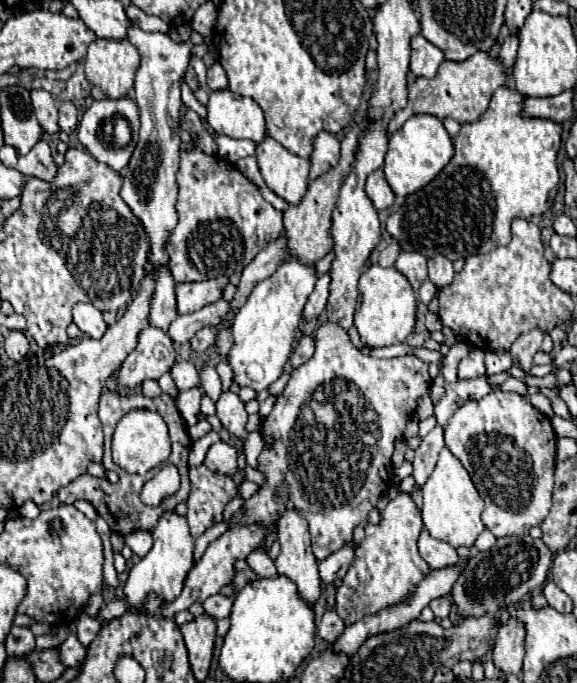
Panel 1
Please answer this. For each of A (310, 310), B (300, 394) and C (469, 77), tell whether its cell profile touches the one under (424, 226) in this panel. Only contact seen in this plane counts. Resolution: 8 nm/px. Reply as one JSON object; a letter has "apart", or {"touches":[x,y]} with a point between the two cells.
{"A":"apart","B":"apart","C":{"touches":[487,106]}}

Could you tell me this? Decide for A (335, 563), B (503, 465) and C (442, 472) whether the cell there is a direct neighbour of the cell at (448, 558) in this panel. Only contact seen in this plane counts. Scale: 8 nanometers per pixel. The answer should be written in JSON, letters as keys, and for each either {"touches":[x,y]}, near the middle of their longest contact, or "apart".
{"A":"apart","B":"apart","C":{"touches":[439,539]}}

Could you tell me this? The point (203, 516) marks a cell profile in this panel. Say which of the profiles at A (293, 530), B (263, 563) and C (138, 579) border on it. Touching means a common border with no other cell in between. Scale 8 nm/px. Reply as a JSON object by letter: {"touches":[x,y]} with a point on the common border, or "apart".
{"A":"apart","B":"apart","C":{"touches":[188,527]}}

